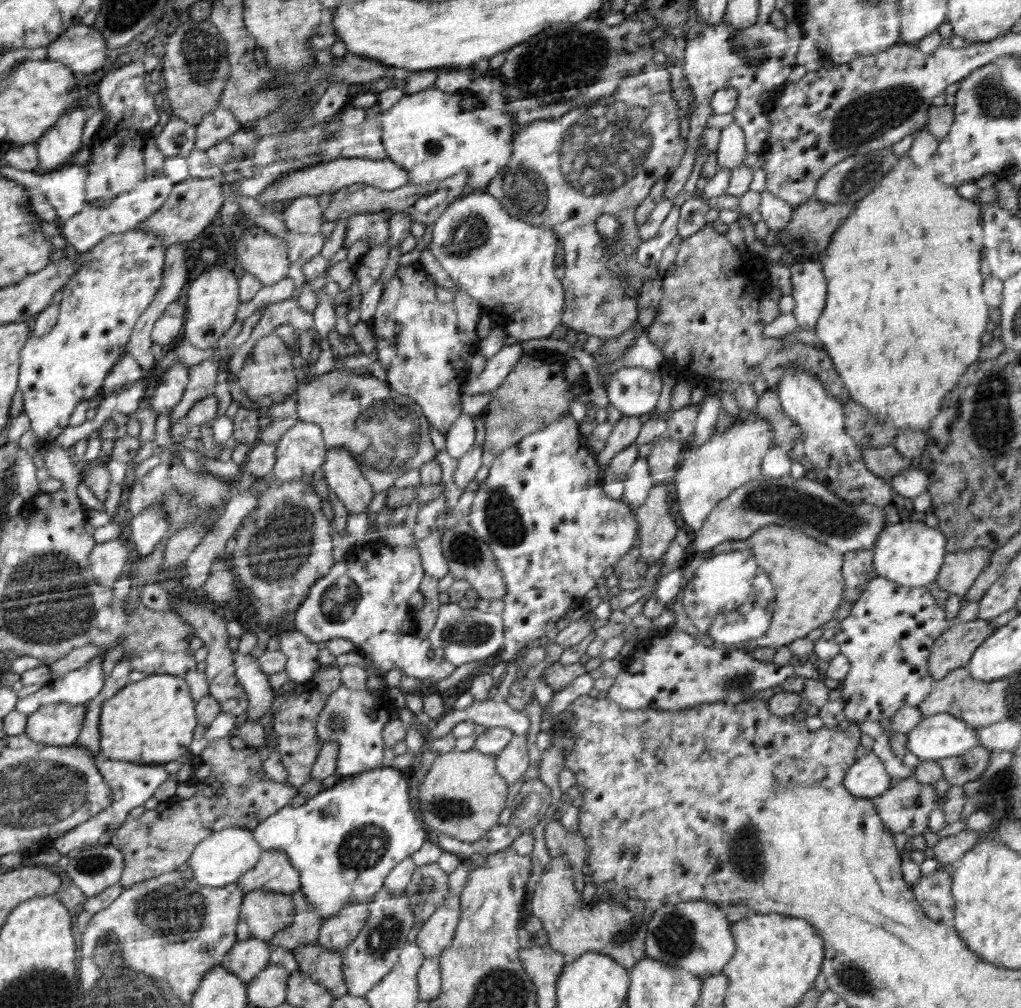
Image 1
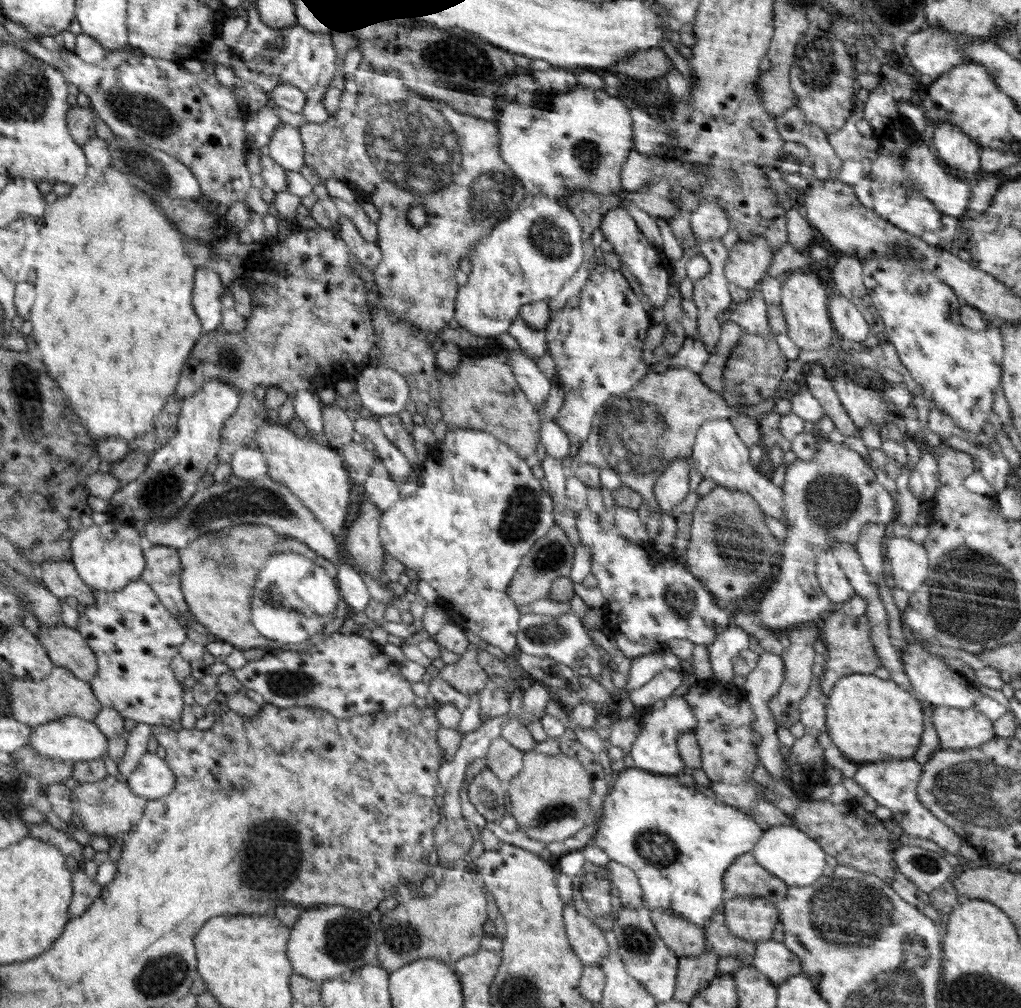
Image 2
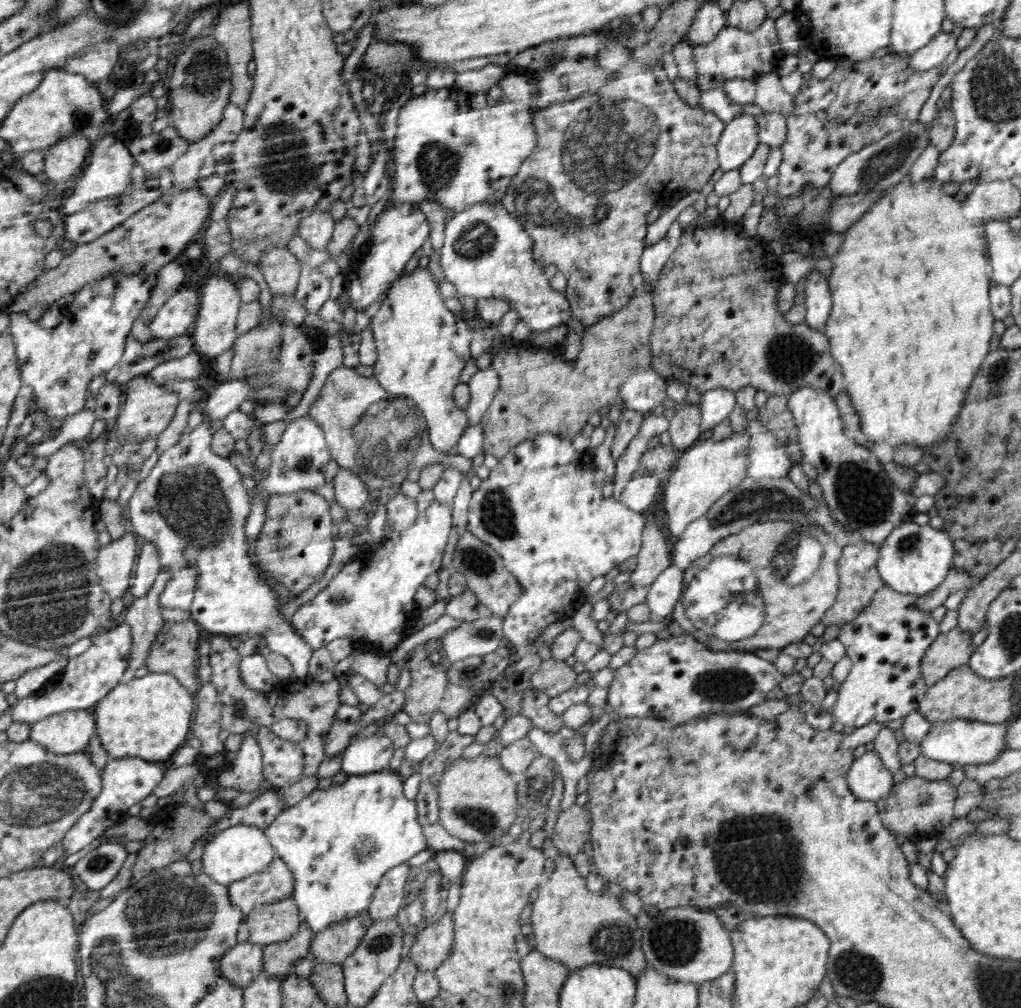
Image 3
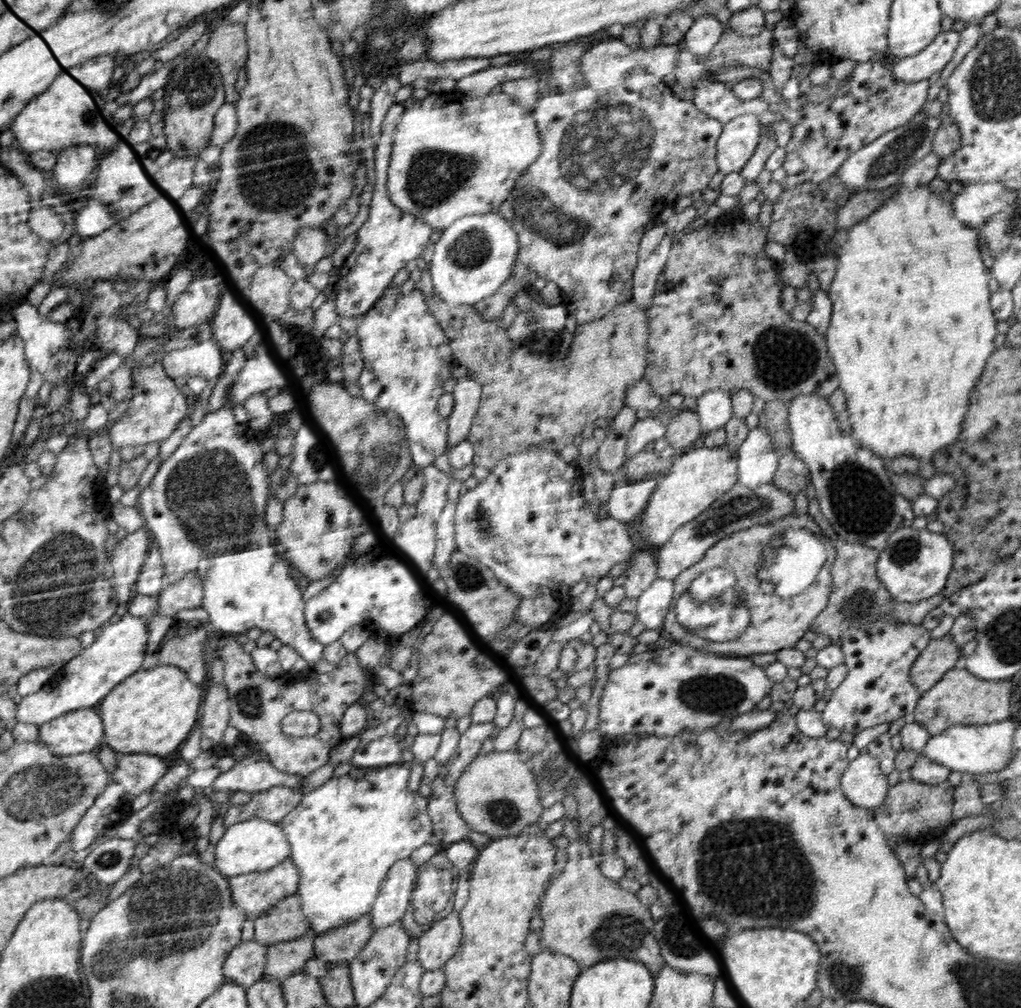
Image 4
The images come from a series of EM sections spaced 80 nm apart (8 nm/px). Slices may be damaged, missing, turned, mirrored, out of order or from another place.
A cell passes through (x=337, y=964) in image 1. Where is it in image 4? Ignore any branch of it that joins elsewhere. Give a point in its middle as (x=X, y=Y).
(x=337, y=986)

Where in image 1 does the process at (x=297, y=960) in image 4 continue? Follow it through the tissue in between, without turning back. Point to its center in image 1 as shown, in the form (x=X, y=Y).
(x=305, y=932)

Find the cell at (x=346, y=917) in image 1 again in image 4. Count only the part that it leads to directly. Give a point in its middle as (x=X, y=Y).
(x=343, y=945)

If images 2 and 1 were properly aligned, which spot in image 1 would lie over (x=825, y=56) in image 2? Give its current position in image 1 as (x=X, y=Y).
(x=195, y=56)

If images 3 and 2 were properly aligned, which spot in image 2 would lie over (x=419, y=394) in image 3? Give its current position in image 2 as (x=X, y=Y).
(x=601, y=394)

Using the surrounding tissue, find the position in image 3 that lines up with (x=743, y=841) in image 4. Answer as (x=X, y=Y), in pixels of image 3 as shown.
(x=755, y=832)

